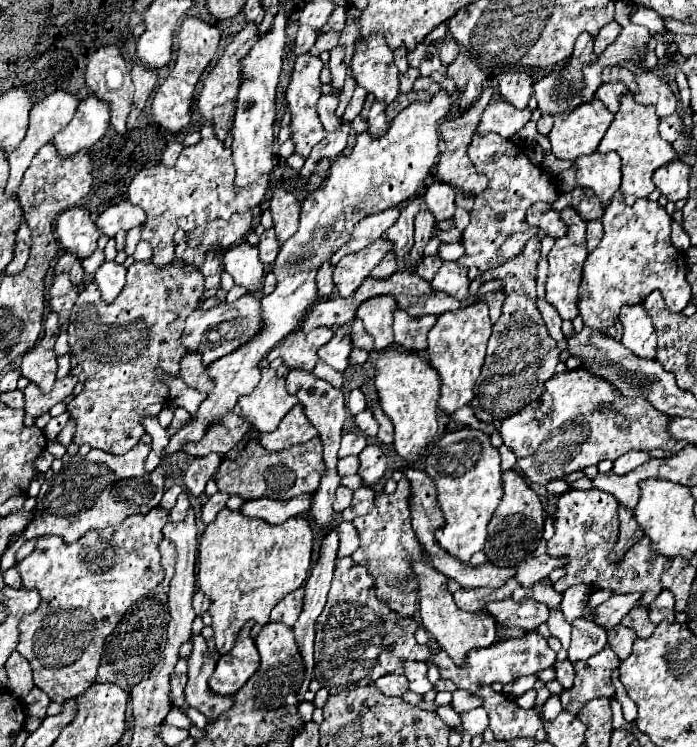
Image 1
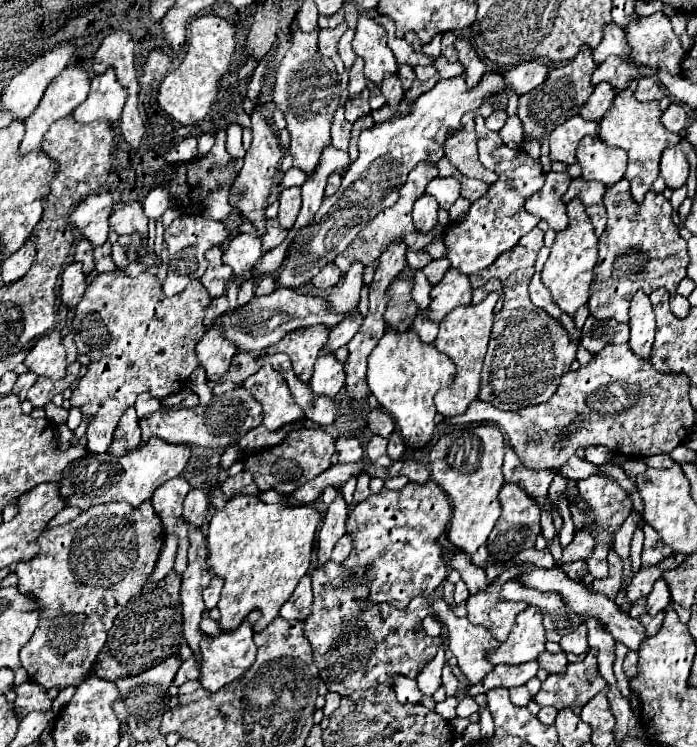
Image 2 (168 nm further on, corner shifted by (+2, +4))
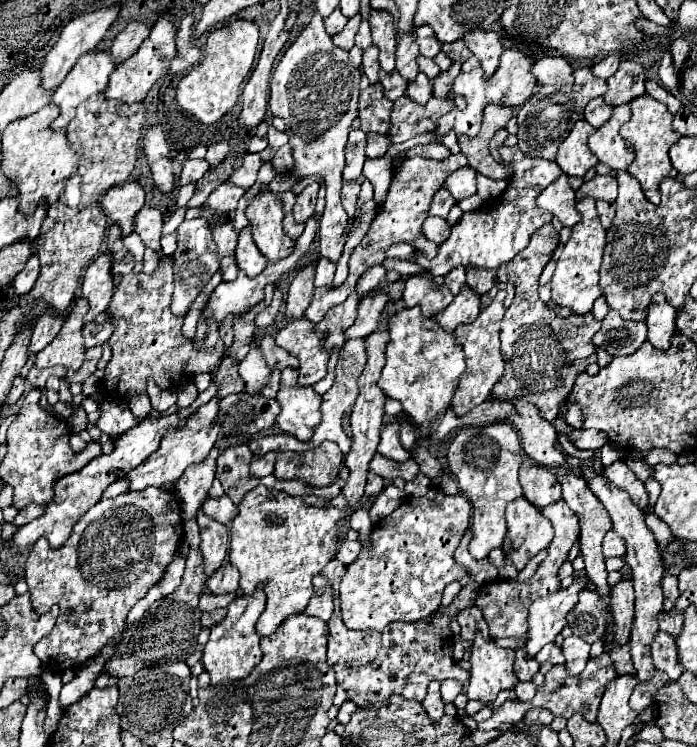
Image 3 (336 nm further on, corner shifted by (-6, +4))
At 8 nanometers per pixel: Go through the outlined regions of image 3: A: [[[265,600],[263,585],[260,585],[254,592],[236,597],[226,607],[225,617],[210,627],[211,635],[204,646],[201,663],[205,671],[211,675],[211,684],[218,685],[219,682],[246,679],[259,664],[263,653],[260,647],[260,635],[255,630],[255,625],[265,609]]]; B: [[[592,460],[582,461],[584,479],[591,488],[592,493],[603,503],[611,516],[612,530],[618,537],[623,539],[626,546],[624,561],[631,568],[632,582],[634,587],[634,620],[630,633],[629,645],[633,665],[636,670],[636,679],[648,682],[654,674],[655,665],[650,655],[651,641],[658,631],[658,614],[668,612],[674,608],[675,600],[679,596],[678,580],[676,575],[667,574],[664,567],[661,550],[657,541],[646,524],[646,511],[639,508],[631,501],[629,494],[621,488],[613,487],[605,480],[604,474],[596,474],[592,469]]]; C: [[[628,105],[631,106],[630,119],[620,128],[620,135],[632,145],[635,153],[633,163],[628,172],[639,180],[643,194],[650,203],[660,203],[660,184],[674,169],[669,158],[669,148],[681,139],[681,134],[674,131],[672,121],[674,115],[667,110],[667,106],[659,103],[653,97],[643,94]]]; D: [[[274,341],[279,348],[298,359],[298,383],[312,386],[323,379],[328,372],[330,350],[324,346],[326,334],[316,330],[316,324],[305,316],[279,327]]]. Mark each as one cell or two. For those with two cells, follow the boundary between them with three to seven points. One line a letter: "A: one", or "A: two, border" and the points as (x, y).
A: one
B: two, border (666, 572), (660, 581), (663, 594), (663, 610)
C: one
D: one

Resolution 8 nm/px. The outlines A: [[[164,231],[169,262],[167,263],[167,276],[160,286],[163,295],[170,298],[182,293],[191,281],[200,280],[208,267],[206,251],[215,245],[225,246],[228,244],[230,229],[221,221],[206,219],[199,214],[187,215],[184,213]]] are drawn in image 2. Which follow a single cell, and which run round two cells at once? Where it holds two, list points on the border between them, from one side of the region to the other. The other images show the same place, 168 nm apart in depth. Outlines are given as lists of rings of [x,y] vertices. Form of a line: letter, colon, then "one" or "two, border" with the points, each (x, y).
A: one

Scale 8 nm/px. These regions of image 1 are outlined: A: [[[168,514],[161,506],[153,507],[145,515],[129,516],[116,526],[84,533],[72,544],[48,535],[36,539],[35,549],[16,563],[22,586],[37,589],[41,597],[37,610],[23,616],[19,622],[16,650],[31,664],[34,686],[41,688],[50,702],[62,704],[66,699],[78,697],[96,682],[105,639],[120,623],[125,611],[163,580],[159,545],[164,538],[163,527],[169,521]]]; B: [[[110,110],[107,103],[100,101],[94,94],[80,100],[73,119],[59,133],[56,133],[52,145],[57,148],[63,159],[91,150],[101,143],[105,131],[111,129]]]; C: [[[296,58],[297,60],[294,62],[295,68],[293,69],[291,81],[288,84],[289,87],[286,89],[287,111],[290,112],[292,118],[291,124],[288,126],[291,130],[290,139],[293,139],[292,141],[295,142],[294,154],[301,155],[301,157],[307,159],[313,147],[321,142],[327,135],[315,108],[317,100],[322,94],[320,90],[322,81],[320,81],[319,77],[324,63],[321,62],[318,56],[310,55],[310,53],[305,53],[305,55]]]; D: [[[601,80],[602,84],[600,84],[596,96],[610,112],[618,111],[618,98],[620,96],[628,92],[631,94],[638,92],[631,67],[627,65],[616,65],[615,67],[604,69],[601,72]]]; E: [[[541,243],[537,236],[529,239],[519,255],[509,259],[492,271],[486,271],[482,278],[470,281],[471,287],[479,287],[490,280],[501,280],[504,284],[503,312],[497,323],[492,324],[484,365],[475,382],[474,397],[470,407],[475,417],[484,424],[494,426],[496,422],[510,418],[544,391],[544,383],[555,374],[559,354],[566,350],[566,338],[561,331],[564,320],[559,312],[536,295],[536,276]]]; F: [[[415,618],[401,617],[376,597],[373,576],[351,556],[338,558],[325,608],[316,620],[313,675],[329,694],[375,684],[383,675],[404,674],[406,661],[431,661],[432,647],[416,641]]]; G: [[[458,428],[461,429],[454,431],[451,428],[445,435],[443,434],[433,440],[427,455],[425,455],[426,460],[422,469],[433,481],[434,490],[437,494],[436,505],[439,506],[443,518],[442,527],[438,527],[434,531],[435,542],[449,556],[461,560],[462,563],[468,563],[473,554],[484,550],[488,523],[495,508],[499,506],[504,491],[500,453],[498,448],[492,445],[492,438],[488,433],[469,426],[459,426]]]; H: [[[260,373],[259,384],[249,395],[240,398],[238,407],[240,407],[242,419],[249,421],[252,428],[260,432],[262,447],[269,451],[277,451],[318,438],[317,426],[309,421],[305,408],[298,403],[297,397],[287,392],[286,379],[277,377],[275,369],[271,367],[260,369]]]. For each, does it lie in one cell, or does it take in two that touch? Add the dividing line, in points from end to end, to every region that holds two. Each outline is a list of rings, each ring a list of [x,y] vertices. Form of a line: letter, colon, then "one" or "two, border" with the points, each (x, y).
A: one
B: one
C: one
D: two, border (602, 84), (608, 81), (620, 81), (628, 91)
E: two, border (538, 298), (536, 301), (537, 310), (547, 333), (560, 350)
F: one
G: one
H: two, border (297, 401), (273, 430), (260, 433)

